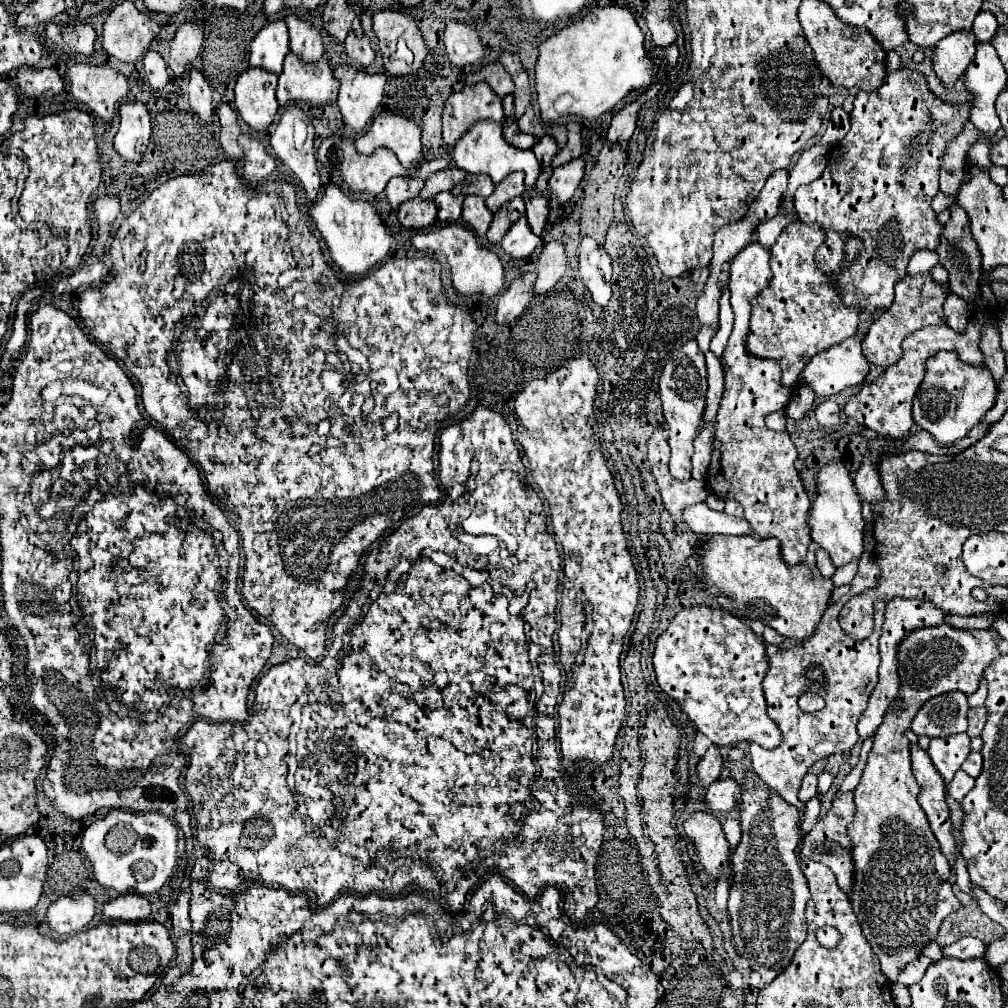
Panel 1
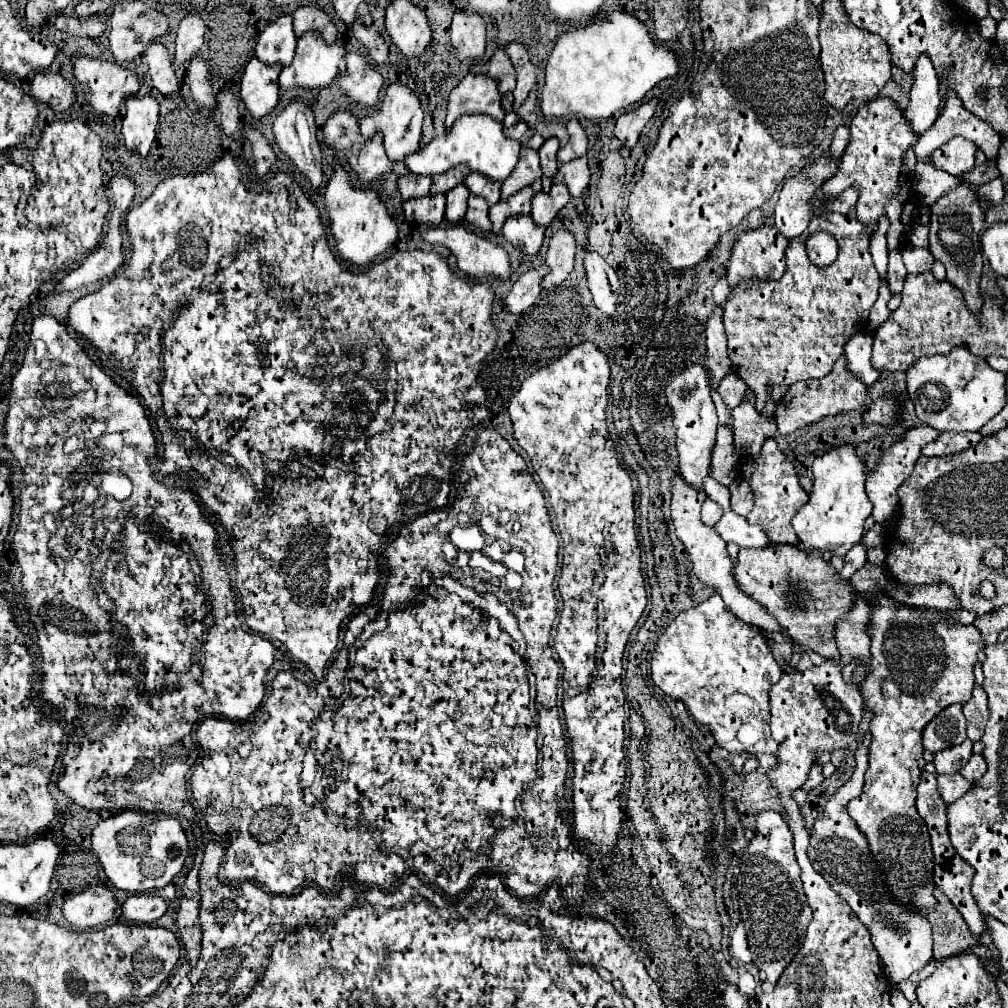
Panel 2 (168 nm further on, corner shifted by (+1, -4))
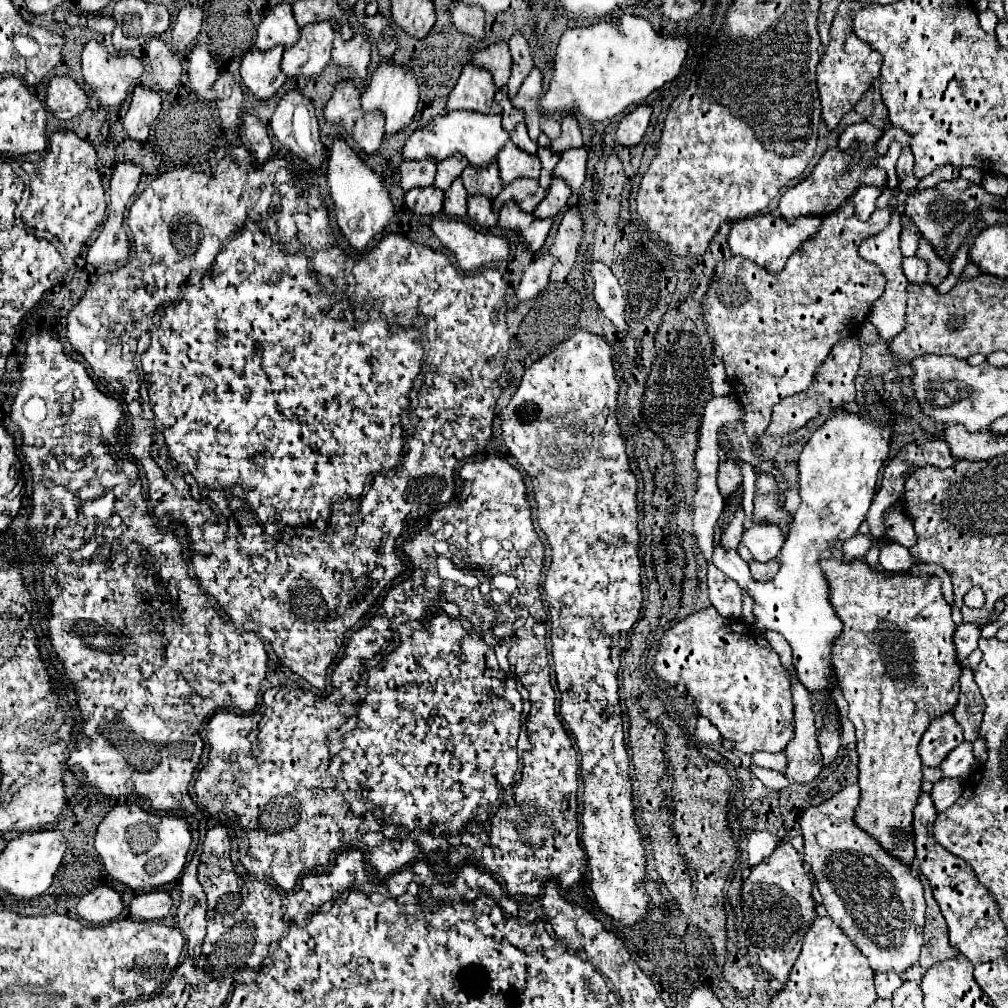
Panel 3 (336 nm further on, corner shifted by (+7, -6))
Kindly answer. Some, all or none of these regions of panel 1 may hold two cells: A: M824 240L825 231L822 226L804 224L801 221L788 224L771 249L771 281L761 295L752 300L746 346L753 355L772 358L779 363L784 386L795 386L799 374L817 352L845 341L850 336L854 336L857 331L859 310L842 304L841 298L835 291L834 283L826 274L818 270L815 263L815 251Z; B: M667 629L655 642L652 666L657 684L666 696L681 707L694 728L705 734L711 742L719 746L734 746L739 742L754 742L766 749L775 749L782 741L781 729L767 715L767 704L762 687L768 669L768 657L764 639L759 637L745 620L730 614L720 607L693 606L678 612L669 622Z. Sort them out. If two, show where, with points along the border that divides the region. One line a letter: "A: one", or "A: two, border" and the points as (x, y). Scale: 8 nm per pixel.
A: one
B: one

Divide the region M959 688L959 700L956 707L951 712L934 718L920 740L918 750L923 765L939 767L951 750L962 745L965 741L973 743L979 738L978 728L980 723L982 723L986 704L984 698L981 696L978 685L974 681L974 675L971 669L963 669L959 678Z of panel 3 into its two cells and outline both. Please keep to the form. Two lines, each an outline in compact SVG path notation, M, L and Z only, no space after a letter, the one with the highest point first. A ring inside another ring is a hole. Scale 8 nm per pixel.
M963 669L959 678L959 688L959 700L951 713L962 727L965 741L973 743L979 738L978 728L982 723L986 704L971 669Z
M951 712L934 718L918 746L923 765L939 767L947 754L963 742L963 729Z

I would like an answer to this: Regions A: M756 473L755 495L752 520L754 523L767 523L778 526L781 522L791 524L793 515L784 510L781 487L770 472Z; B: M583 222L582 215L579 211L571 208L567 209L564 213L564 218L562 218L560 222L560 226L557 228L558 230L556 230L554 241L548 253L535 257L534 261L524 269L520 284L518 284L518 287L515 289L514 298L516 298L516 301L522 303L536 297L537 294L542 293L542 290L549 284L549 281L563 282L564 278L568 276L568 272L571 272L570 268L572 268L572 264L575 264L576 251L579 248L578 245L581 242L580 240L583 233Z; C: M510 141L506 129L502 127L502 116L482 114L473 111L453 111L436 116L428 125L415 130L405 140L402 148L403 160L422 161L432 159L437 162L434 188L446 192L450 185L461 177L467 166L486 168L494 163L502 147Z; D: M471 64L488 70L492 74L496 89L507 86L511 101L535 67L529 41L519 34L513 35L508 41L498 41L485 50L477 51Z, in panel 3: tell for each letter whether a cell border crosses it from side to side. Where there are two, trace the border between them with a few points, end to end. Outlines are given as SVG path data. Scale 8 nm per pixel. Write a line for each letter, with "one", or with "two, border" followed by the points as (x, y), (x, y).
A: one
B: two, border (548, 253), (554, 259), (548, 275), (549, 280)
C: two, border (437, 162), (455, 153), (460, 153), (469, 165)
D: two, border (507, 41), (506, 43), (511, 55), (510, 75), (506, 82), (507, 85)

